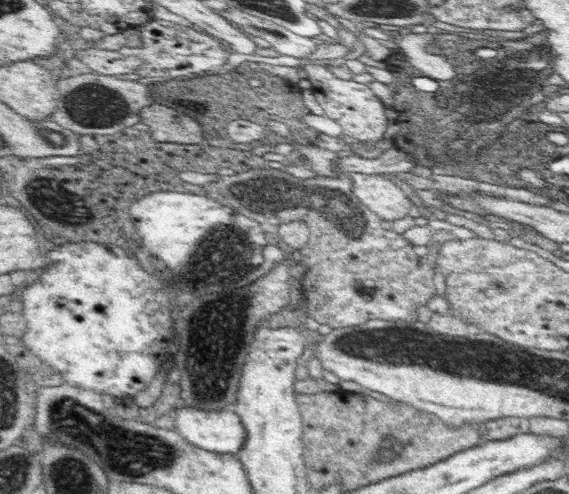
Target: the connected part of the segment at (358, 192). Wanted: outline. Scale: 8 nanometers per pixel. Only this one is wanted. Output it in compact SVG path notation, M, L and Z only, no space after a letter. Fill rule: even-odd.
M355 172L350 175L353 183L351 190L358 198L358 203L378 215L382 223L390 225L393 221L410 216L411 201L398 185L384 179L383 175Z

